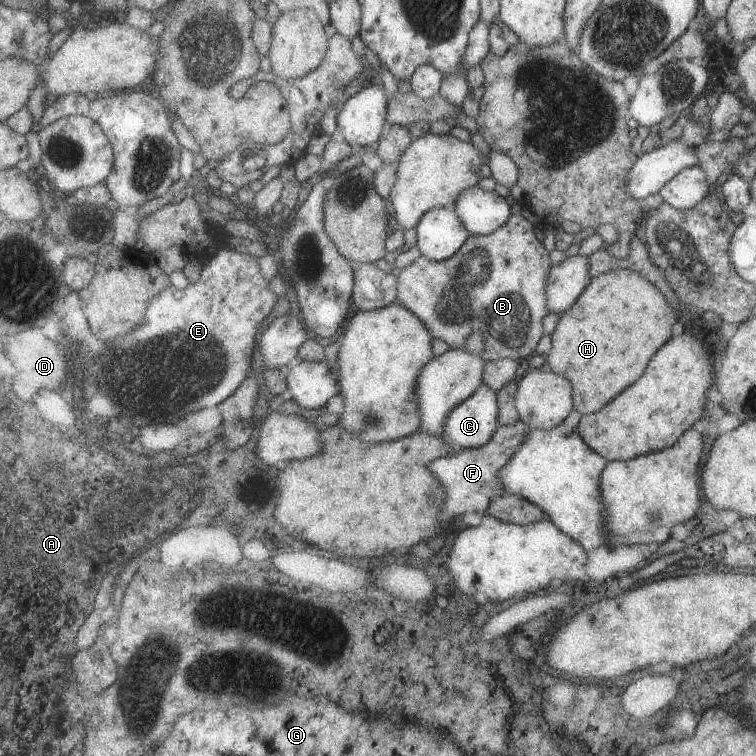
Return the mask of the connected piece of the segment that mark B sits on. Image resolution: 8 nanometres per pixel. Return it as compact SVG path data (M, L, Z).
M514 214L492 234L469 236L466 244L451 259L435 261L421 255L411 265L401 269L398 275L399 303L423 320L433 337L449 344L450 349L463 350L467 337L479 331L485 338L481 357L487 362L501 359L529 362L545 336L543 320L550 313L547 308L547 284L554 264L545 244L535 234L537 228L538 225L529 222L525 216Z

